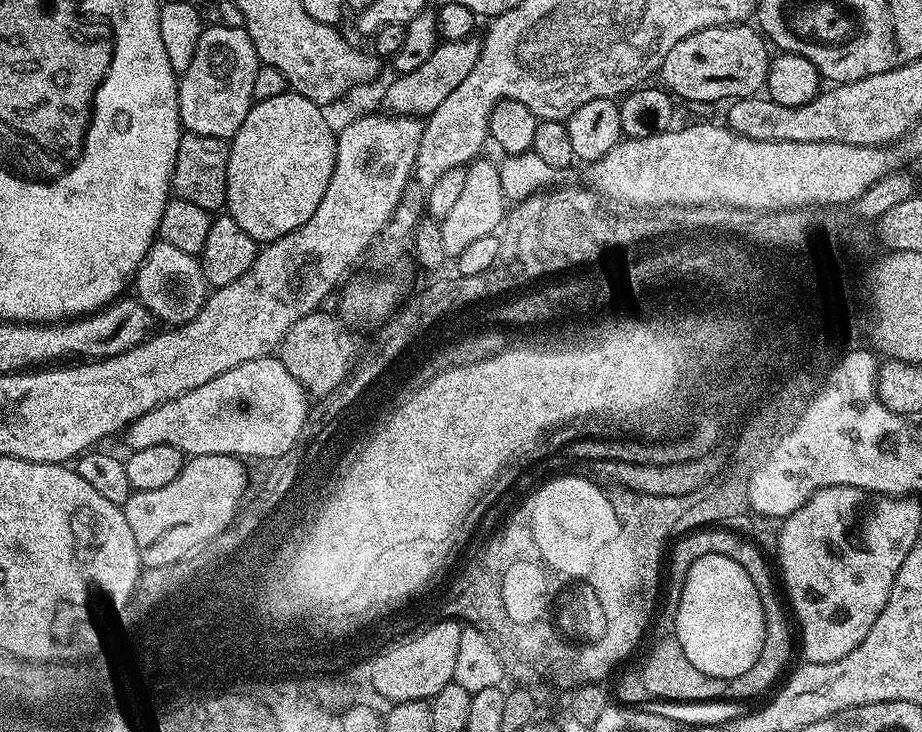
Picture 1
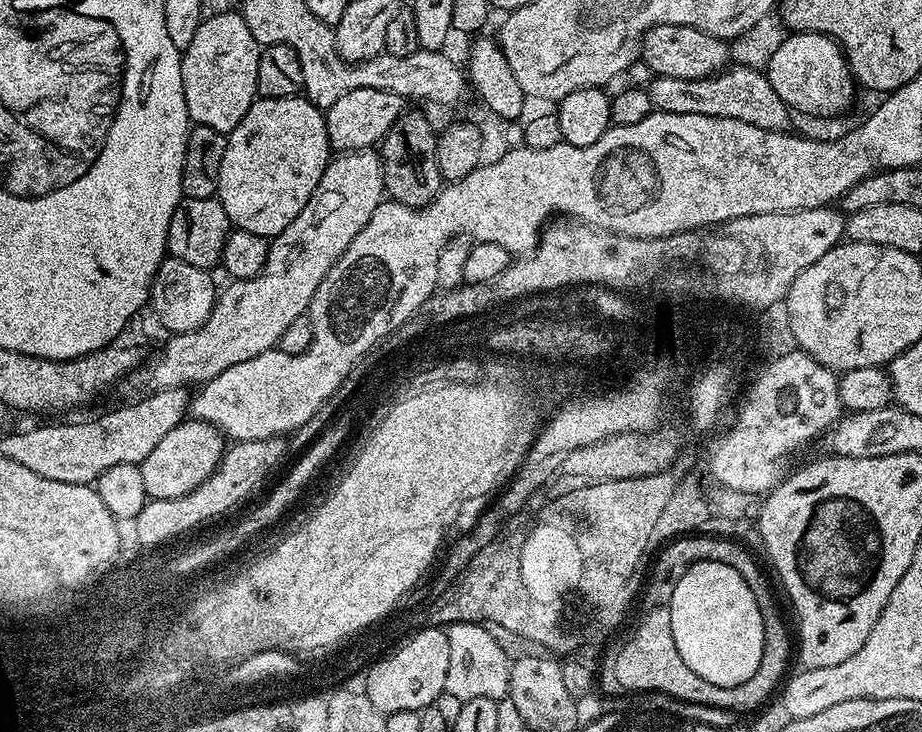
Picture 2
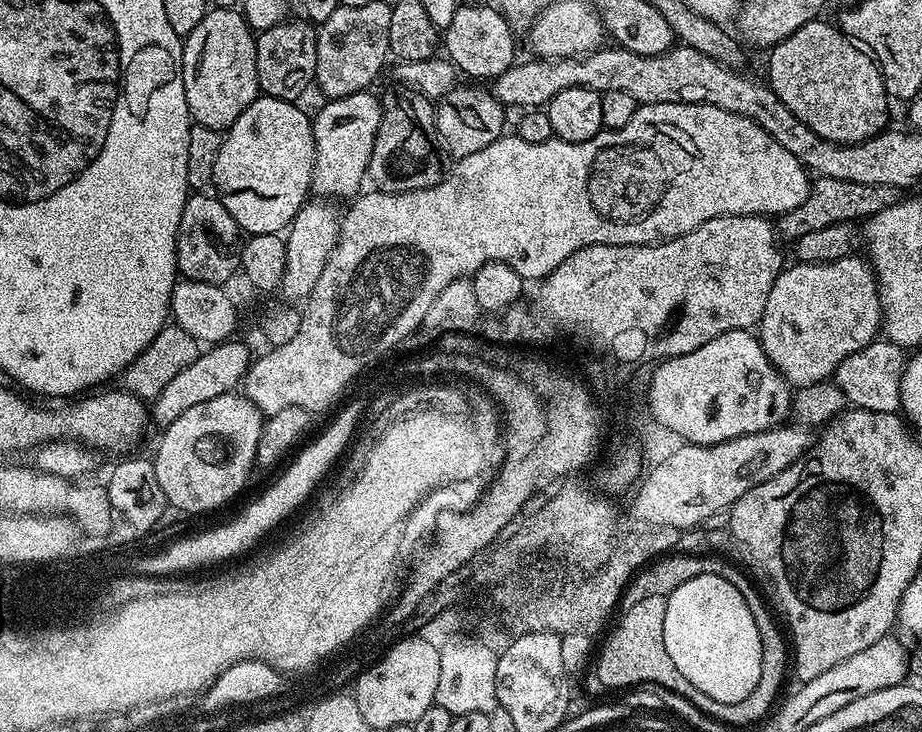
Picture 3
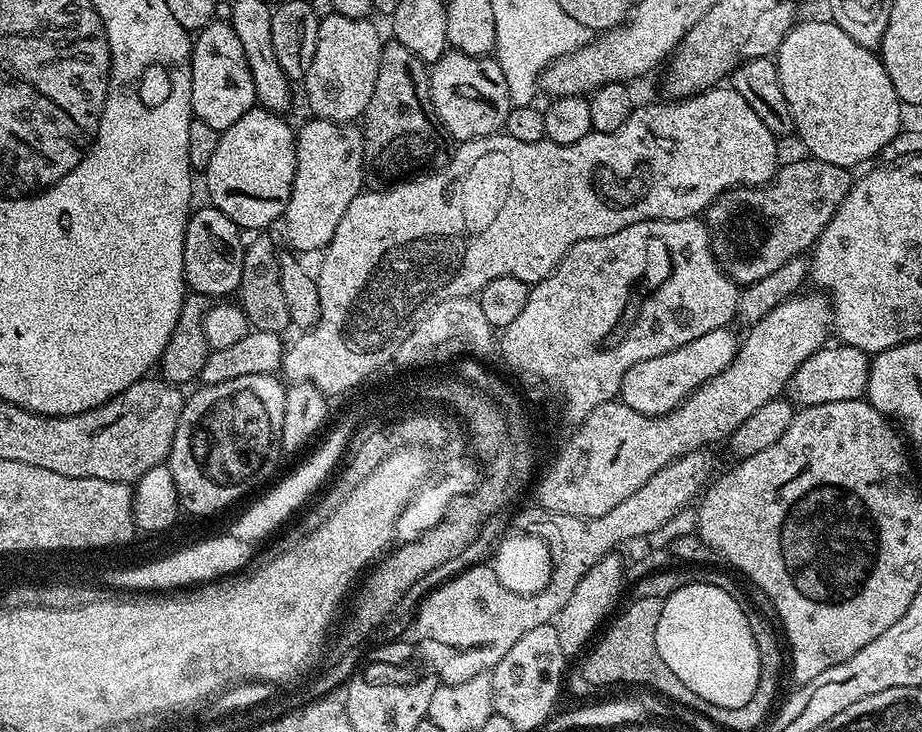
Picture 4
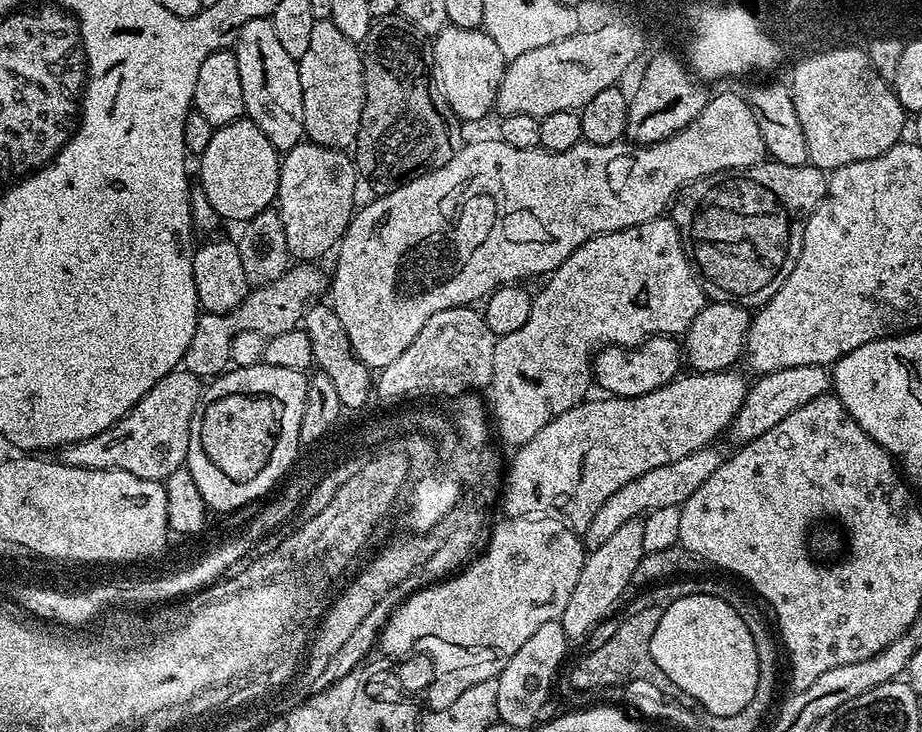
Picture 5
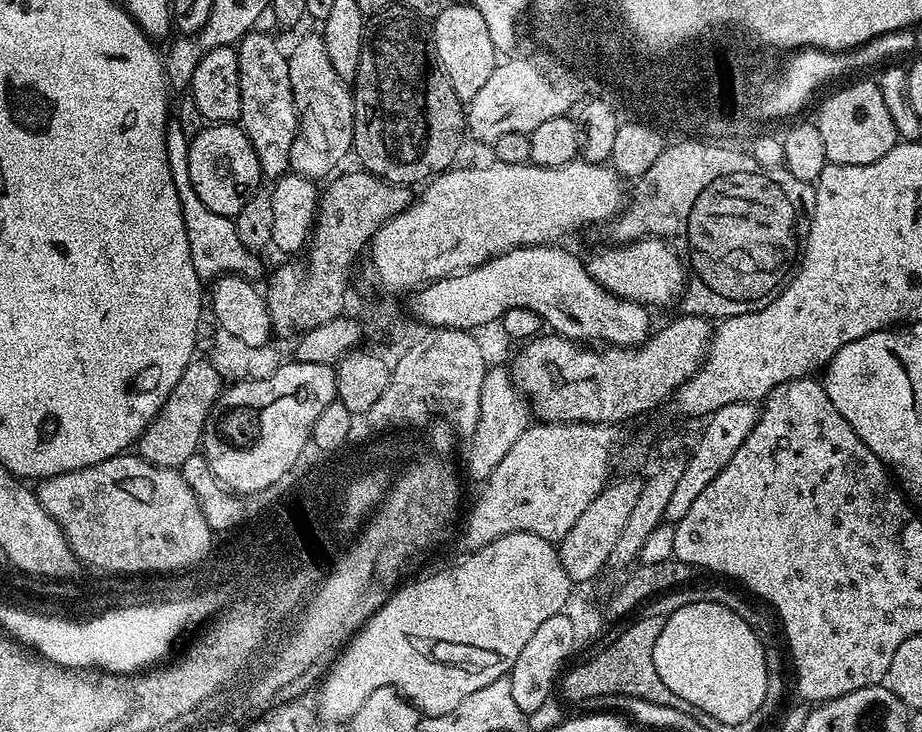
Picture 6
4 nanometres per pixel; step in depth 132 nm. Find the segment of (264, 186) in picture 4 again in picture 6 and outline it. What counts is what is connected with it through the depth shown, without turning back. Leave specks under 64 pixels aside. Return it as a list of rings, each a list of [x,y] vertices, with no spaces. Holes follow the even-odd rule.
[[[209,123],[197,136],[191,137],[188,149],[190,182],[194,186],[194,194],[198,194],[198,198],[202,198],[202,202],[214,210],[214,214],[235,218],[242,206],[246,206],[246,202],[250,202],[250,198],[261,191],[262,175],[258,156],[239,123]]]

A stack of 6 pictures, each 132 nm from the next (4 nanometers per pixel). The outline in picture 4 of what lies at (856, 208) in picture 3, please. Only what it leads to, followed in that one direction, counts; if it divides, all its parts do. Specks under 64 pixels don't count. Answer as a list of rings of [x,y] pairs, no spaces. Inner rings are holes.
[[[803,158],[792,160],[781,167],[767,184],[759,186],[741,186],[724,192],[708,207],[706,223],[717,241],[725,240],[730,247],[736,248],[736,261],[730,267],[730,275],[737,285],[747,286],[774,274],[778,266],[786,266],[790,258],[804,256],[815,245],[816,240],[826,230],[826,222],[834,218],[842,198],[853,186],[854,176],[842,166],[830,166],[830,162]]]

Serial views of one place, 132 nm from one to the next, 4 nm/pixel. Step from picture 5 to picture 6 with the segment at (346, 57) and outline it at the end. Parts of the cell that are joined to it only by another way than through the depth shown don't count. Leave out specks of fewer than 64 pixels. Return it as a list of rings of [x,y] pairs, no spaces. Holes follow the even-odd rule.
[[[323,35],[302,37],[293,46],[292,52],[290,50],[287,53],[287,59],[293,100],[299,111],[299,127],[290,150],[289,165],[291,171],[296,171],[300,178],[320,182],[331,177],[353,151],[353,89],[342,78],[338,78],[338,70],[334,70],[330,54],[326,52]]]

